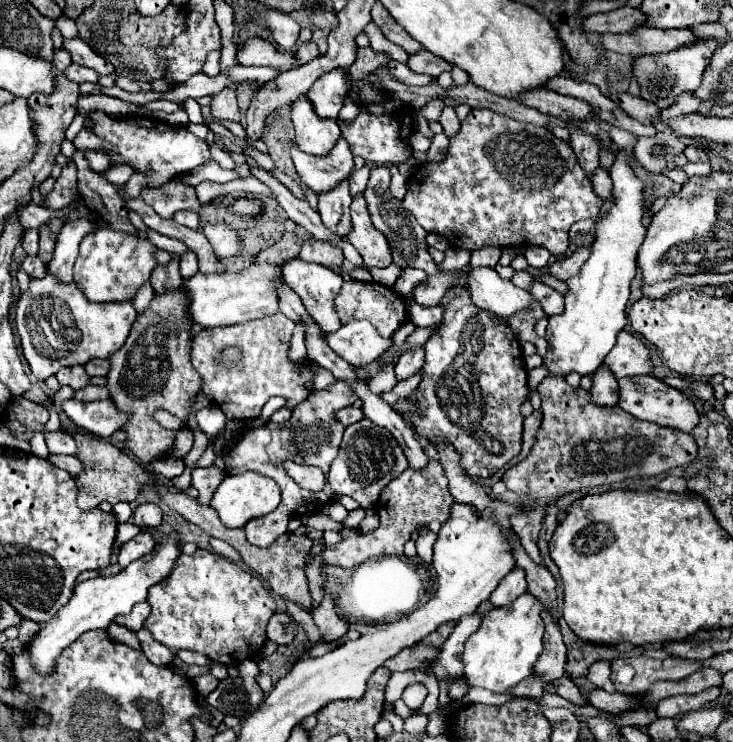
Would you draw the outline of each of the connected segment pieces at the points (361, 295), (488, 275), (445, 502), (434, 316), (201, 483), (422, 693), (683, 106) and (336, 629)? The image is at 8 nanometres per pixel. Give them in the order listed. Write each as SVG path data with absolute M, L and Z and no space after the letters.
M360 281L344 283L340 293L336 295L336 313L340 315L342 323L348 323L352 319L366 319L380 331L380 335L386 337L392 337L394 331L400 329L402 321L406 321L406 305L402 297L396 295L392 287L384 287L380 283L360 283Z
M476 267L468 273L466 285L472 303L494 315L514 315L530 307L532 295L520 287L514 287L508 279L502 279L490 267Z
M430 461L430 465L424 471L412 471L406 469L400 477L392 479L380 493L380 499L376 503L376 511L380 517L380 527L372 533L360 533L354 529L344 529L344 541L324 551L324 563L328 565L340 565L340 567L356 567L372 557L384 557L384 555L404 555L404 543L410 539L414 527L418 523L428 525L434 519L446 521L450 515L452 495L448 493L448 481L444 475L444 469L438 461Z
M416 303L410 305L410 315L412 315L412 323L418 327L434 327L436 323L442 321L442 305L434 305L434 307L420 307Z
M210 465L210 467L198 467L198 469L194 469L192 471L192 485L198 489L198 499L200 499L200 503L210 503L210 499L212 499L212 495L214 495L214 491L216 491L216 487L218 487L218 483L222 483L222 479L226 477L226 475L222 475L224 471L222 469L218 469L216 465Z
M412 683L404 689L402 693L402 701L410 707L410 709L418 709L426 699L426 687L422 683Z
M692 93L682 95L670 109L662 111L662 115L688 115L696 113L696 99L692 99Z
M324 593L324 599L322 599L322 603L314 609L312 617L314 617L314 623L320 627L320 633L322 633L322 637L324 637L326 641L340 639L340 637L344 637L346 631L350 629L350 623L336 613L334 597L328 595L328 593Z

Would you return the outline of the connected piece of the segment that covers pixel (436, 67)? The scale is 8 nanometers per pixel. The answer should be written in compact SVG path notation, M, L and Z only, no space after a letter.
M422 49L422 51L416 53L416 55L410 55L408 67L410 67L414 73L426 73L426 75L432 75L432 77L438 77L438 75L444 73L444 71L452 71L452 65L450 65L448 61L438 59L436 55L428 53L426 49Z

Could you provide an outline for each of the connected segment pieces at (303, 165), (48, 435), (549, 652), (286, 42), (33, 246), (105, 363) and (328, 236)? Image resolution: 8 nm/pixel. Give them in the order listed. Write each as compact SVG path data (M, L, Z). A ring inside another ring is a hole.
M342 137L330 151L330 155L322 159L312 159L312 155L304 155L302 151L296 151L296 147L292 147L292 161L302 183L308 185L314 193L332 191L338 183L348 179L354 169L352 153L348 151L348 143Z
M46 431L44 439L46 439L46 447L50 453L62 453L62 455L76 453L76 443L66 431Z
M548 611L542 613L542 619L546 623L546 631L544 631L544 651L540 655L540 659L534 663L532 671L534 675L538 675L546 685L552 683L554 679L564 675L564 663L566 663L566 645L562 641L560 629L554 623L552 615Z
M260 11L260 13L256 13L256 19L266 21L270 25L272 35L280 47L292 49L296 45L300 25L292 17L280 13L280 11Z
M26 229L22 237L22 249L26 255L36 257L38 255L38 229Z
M92 359L84 365L84 369L90 377L106 377L110 371L110 361L108 359Z
M252 169L252 173L254 173L254 177L258 177L262 183L266 183L266 185L274 191L276 201L278 201L280 207L286 211L286 215L290 217L290 221L294 219L296 225L304 227L310 235L316 235L318 239L324 239L324 241L330 241L330 243L338 245L340 239L336 239L330 231L326 231L320 215L318 215L314 209L310 209L308 201L296 199L296 197L294 197L278 179L274 179L268 171L264 171L264 169Z

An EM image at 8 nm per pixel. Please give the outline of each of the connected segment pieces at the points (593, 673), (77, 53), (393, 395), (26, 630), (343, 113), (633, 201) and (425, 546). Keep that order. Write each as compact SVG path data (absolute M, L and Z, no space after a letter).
M596 661L596 663L588 669L586 679L592 681L594 685L598 685L600 689L614 693L614 687L612 687L612 681L610 681L610 661Z
M70 39L70 41L64 41L64 49L70 51L72 55L72 61L82 65L82 67L90 67L94 69L98 75L108 75L114 71L112 63L108 63L106 59L102 59L100 55L96 55L82 39Z
M422 370L418 371L416 375L407 380L398 382L394 389L390 392L382 393L382 398L391 406L407 397L416 387L418 387L422 378Z
M22 619L20 625L18 625L18 639L20 639L20 643L22 643L22 645L28 645L28 643L36 637L38 629L40 629L38 623L34 623L34 621L30 621L30 619Z
M346 97L346 99L344 99L344 107L340 109L338 119L342 119L342 121L350 121L350 119L354 119L356 115L358 115L358 105L356 105L350 97Z
M624 149L616 155L616 163L610 169L614 205L608 217L600 219L596 225L592 255L584 263L580 275L566 281L570 293L566 297L564 313L548 319L548 353L544 355L542 365L548 369L550 377L566 377L568 373L592 375L614 347L620 329L626 325L624 309L630 295L630 281L636 275L638 247L646 235L646 227L642 225L642 181L630 167L632 155L632 149Z
M426 531L424 535L418 537L416 549L418 549L418 557L422 559L422 563L430 563L430 561L432 561L434 541L436 541L436 533L432 533L432 531Z

